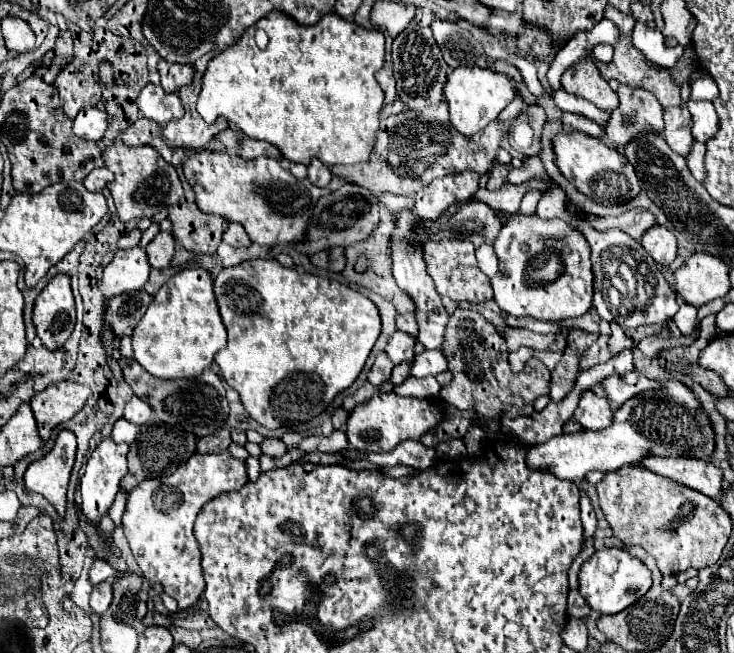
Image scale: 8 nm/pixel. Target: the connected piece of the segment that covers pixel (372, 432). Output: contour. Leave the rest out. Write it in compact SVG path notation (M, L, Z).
M376 393L368 403L356 405L348 415L346 435L350 445L362 453L388 453L406 439L418 441L424 433L432 431L444 417L444 403L436 399L400 397L394 393Z

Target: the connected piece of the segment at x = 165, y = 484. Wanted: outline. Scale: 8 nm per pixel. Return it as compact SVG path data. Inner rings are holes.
M228 451L194 455L190 461L182 463L170 477L142 481L134 487L126 499L124 511L124 533L142 577L164 587L164 593L176 599L178 609L196 607L204 591L204 579L200 569L200 549L194 541L192 527L202 505L220 493L242 489L248 483L246 463L234 459Z

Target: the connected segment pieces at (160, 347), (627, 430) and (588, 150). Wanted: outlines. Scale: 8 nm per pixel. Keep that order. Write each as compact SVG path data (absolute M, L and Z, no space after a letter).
M186 267L184 271L178 271L176 275L166 281L158 293L154 295L150 307L146 309L144 317L138 321L134 333L132 333L132 347L134 347L134 359L154 377L160 379L194 379L200 377L206 367L212 365L214 355L226 345L226 327L222 323L218 301L214 297L214 281L210 271L204 267Z
M668 379L658 393L638 393L614 415L614 425L596 433L558 435L540 445L530 445L526 465L548 471L558 479L582 481L590 471L610 471L622 465L636 465L644 457L694 457L708 459L714 453L714 429L696 395L678 379Z
M560 131L554 137L556 165L568 181L572 181L586 197L602 205L624 205L640 193L640 183L634 167L622 153L608 147L604 141L578 131Z

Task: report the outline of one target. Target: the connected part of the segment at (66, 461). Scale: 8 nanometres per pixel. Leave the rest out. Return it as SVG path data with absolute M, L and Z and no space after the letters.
M60 431L52 451L32 463L24 475L26 487L48 499L60 517L66 513L66 491L76 459L76 437L72 431Z

